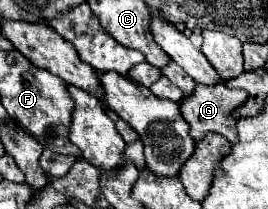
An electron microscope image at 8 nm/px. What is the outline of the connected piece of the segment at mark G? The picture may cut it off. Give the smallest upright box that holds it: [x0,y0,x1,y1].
[178,83,248,143]

